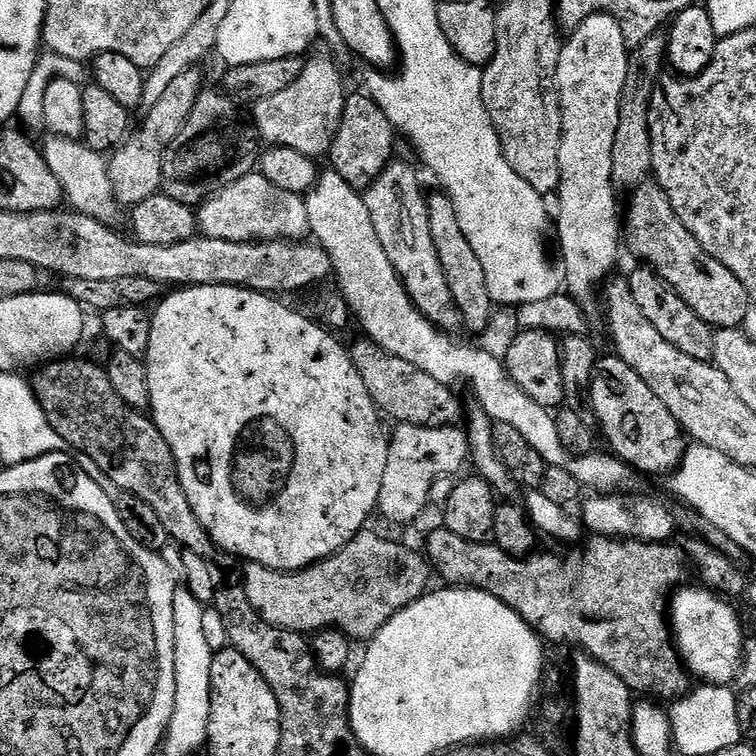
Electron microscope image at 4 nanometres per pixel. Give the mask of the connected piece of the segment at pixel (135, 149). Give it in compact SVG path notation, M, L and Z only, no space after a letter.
M199 67L190 68L174 79L158 104L145 113L145 120L125 139L124 143L111 155L109 170L111 185L114 186L116 200L126 208L133 208L138 202L157 195L163 187L164 158L169 146L177 140L182 126L189 120L200 93L204 90L204 78Z

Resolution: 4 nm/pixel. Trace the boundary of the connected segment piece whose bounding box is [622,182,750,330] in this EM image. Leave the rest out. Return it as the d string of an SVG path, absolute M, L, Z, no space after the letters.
M645 182L639 188L631 189L629 196L632 197L628 200L628 213L625 211L622 216L622 236L626 241L627 251L629 248L640 259L637 261L653 268L676 291L678 298L682 298L682 302L686 302L686 306L690 306L690 310L694 310L694 314L698 314L698 318L702 318L702 322L709 324L713 330L740 328L750 307L746 286L742 286L742 282L738 282L738 278L734 278L734 274L730 274L730 270L726 270L726 266L722 266L718 258L704 252L698 238L694 238L694 234L690 234L690 230L686 230L686 226L678 218L678 214L674 214L674 206L670 206L670 198L659 184Z

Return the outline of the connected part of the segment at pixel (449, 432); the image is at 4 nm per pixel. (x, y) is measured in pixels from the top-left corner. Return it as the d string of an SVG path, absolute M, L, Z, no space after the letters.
M396 424L394 430L396 433L391 433L390 443L388 445L388 461L386 462L386 474L382 474L382 490L380 491L380 503L378 505L379 515L384 515L386 519L392 524L412 524L424 512L424 507L429 507L431 494L431 487L434 485L436 479L443 476L455 477L456 471L459 470L463 464L467 465L470 460L470 453L468 450L468 434L463 427L453 426L450 428L423 428L422 426L414 426L413 424Z

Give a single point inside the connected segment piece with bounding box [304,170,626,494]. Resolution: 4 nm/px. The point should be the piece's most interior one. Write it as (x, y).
(374, 292)

